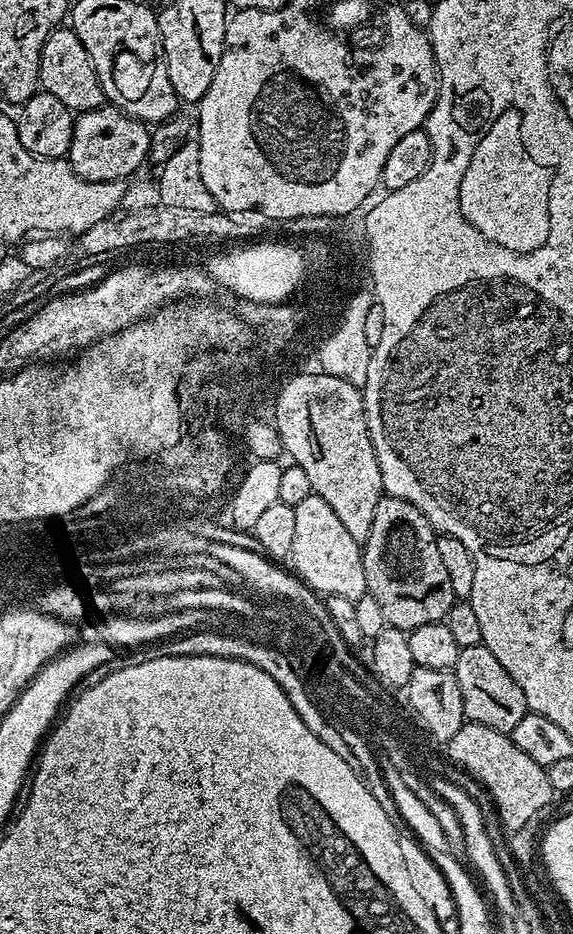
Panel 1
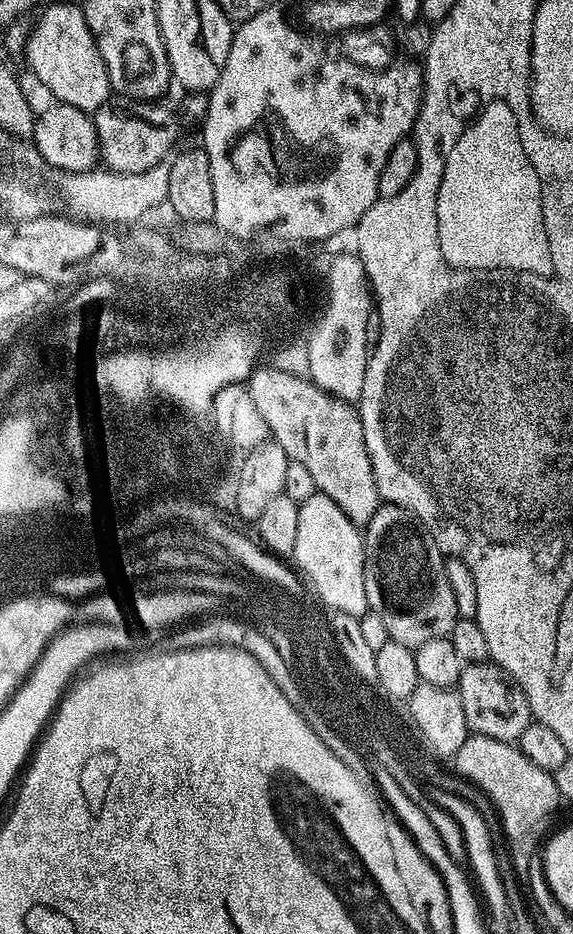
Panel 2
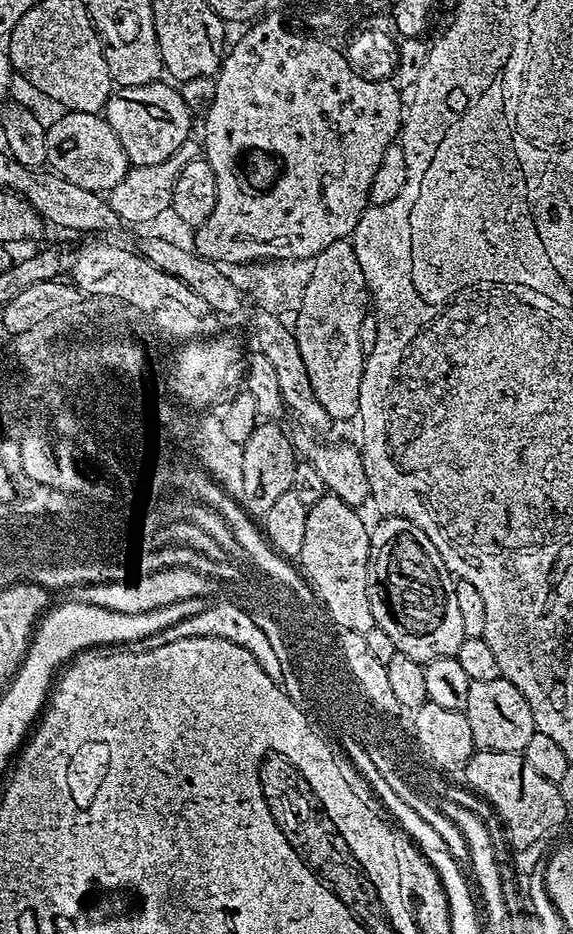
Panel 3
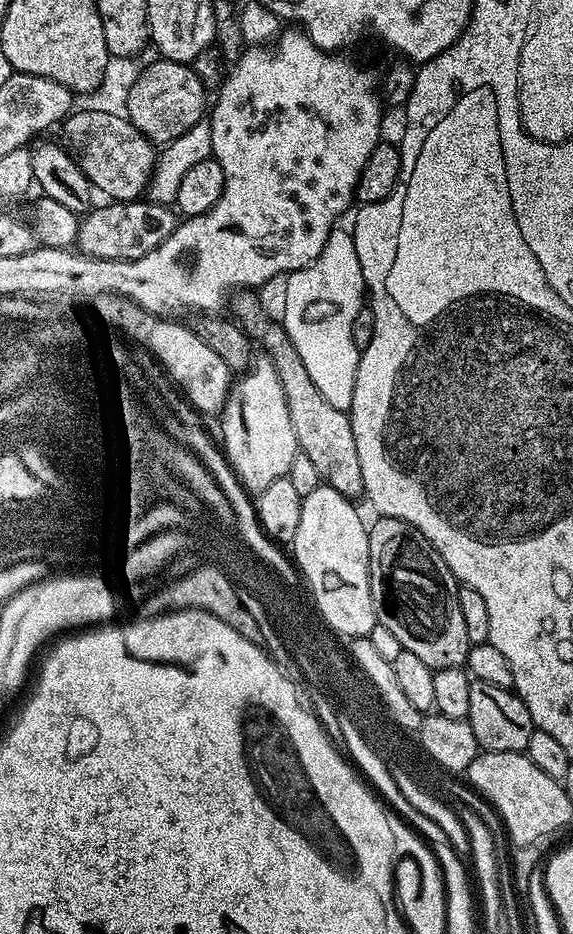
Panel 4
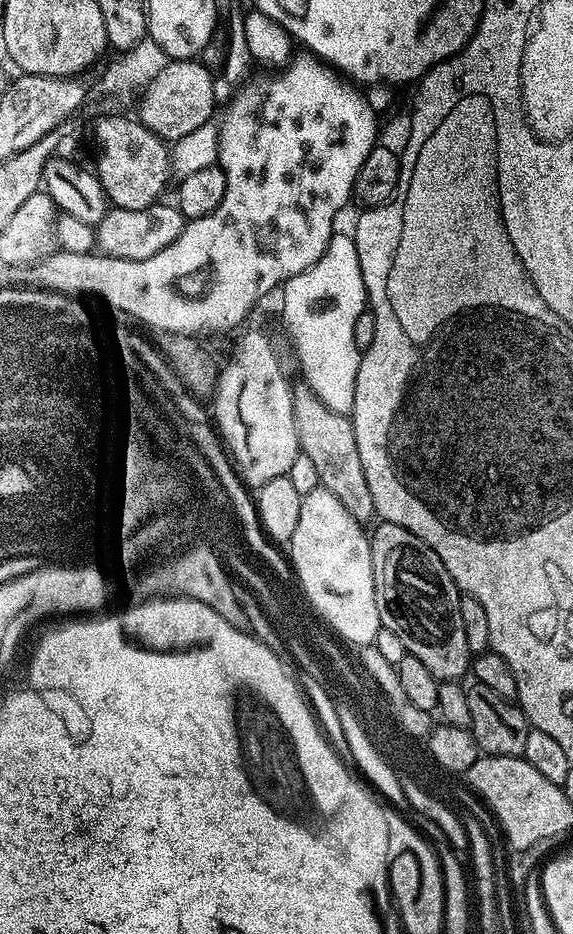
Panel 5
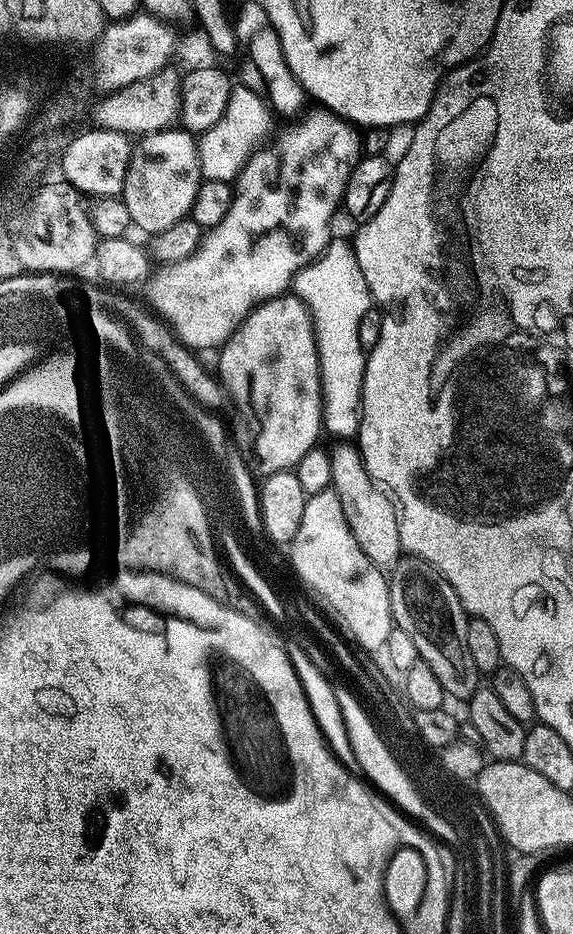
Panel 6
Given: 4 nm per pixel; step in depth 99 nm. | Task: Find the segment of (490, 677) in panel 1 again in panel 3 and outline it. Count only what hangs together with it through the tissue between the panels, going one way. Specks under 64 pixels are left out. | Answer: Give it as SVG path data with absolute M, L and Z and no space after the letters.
M506 679L469 680L464 712L470 722L473 745L480 750L523 753L536 731L534 714L518 686Z

